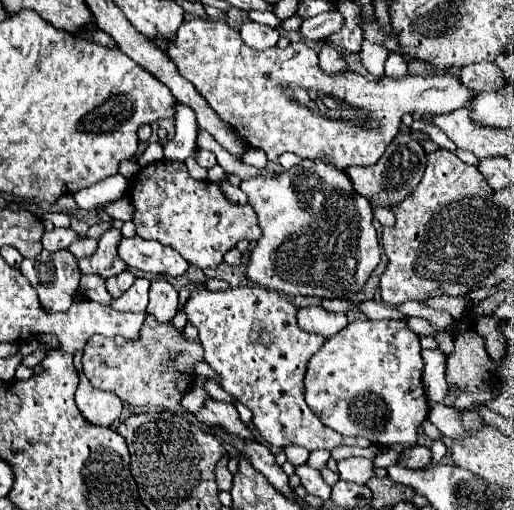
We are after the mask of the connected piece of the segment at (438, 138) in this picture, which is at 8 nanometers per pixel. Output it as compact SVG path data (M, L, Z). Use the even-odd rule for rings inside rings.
M414 120L411 128L414 130L424 131L440 148L455 153L455 150L457 149L455 144L453 144L453 142L451 142L451 140L449 140L449 138L447 138L447 136L436 126Z

